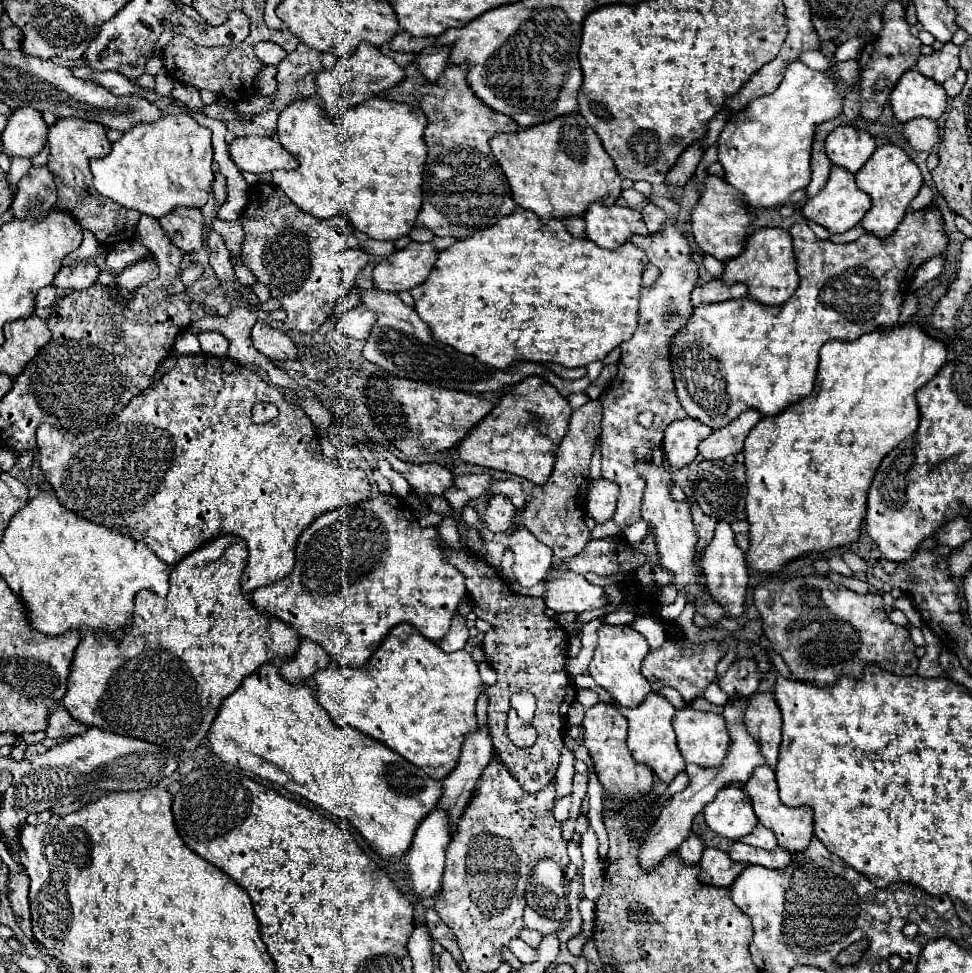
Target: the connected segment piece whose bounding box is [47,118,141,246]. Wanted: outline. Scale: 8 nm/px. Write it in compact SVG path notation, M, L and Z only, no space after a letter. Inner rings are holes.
M59 118L53 126L49 126L47 146L49 146L47 168L55 176L59 196L55 208L59 212L73 216L81 228L91 230L97 236L97 240L101 240L107 246L113 246L113 242L125 242L127 238L133 238L135 224L141 214L135 214L133 210L125 210L115 204L115 208L111 208L107 216L105 204L101 204L101 196L91 186L89 158L105 156L111 150L111 142L107 140L105 128L99 126L97 122L87 122L79 118Z

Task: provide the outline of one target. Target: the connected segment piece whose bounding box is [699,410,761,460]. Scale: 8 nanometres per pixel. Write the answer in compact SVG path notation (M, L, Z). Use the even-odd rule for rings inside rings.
M745 410L737 420L705 438L699 444L699 454L707 460L723 460L729 454L741 452L743 440L747 438L749 430L759 422L759 418L761 414L757 410Z

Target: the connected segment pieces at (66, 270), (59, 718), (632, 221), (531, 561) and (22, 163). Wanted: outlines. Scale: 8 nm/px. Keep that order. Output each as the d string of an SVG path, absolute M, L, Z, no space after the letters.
M75 264L75 266L63 266L59 274L53 280L55 288L69 288L69 290L85 290L87 286L95 284L99 276L99 268L89 264Z
M59 708L49 716L49 726L47 726L45 734L47 734L47 738L69 738L69 736L77 736L85 730L87 730L87 726L75 722L65 708Z
M593 202L585 212L585 234L601 248L615 248L629 240L631 234L647 236L647 226L641 218L639 210L629 206L605 206L601 202Z
M519 526L509 540L509 548L515 554L513 572L521 586L535 586L545 578L553 562L553 550L539 542L525 526Z
M23 158L11 160L11 170L7 172L7 182L9 184L19 184L19 180L23 176L27 176L29 168L31 168L31 160L23 160Z

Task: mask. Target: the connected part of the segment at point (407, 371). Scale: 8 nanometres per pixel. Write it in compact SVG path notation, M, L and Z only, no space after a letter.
M359 290L359 292L363 296L363 304L377 314L377 322L363 346L363 356L393 376L431 382L443 388L453 388L453 390L463 390L463 392L493 394L499 390L509 390L513 384L527 378L529 374L537 374L537 376L543 376L547 382L551 382L565 398L569 394L585 392L587 386L591 384L587 376L579 380L563 380L557 374L553 374L547 366L525 362L525 360L513 362L513 366L509 366L507 370L495 370L487 364L481 364L471 354L461 354L455 348L437 342L431 330L425 326L425 322L421 322L421 318L415 314L415 310L405 306L395 292L381 292L381 290L371 290L371 292Z

